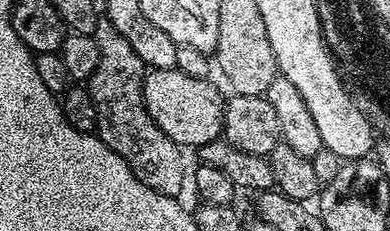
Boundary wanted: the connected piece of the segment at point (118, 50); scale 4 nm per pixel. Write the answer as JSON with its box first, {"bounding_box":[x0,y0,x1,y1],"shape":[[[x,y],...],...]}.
{"bounding_box":[88,23,188,197],"shape":[[[102,23],[102,30],[96,29],[93,33],[95,41],[100,49],[100,61],[88,80],[88,90],[92,101],[96,101],[96,113],[98,114],[98,138],[108,145],[124,161],[128,161],[128,169],[136,173],[136,177],[148,189],[156,189],[156,193],[164,193],[175,197],[181,196],[182,186],[187,186],[188,171],[182,168],[183,148],[174,143],[152,121],[147,113],[142,96],[142,81],[146,78],[147,68],[136,57],[132,45],[116,33],[114,27],[106,27]]]}

